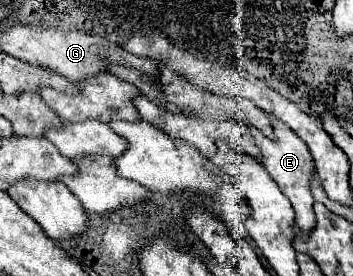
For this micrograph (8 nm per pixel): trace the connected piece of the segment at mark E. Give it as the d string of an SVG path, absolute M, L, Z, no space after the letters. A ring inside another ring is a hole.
M273 119L271 123L275 127L275 137L277 137L275 141L267 139L261 131L257 131L251 125L249 125L249 131L253 133L255 143L257 143L257 147L263 153L263 165L265 165L265 169L269 171L269 175L273 177L273 181L279 185L279 189L283 191L283 195L289 197L289 201L291 201L291 205L295 209L295 215L297 215L295 217L295 225L297 225L297 229L301 231L301 235L309 235L311 229L315 227L315 213L313 213L315 199L311 197L311 189L309 189L309 181L311 181L313 169L315 169L311 151L307 149L307 145L287 125L283 125L283 121Z

